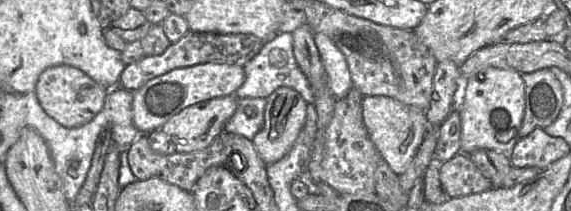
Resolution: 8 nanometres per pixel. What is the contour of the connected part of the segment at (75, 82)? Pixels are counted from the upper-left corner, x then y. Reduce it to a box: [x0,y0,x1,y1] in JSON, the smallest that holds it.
[36,65,107,128]

